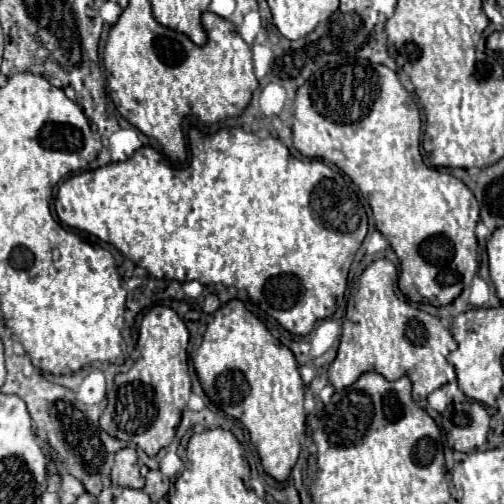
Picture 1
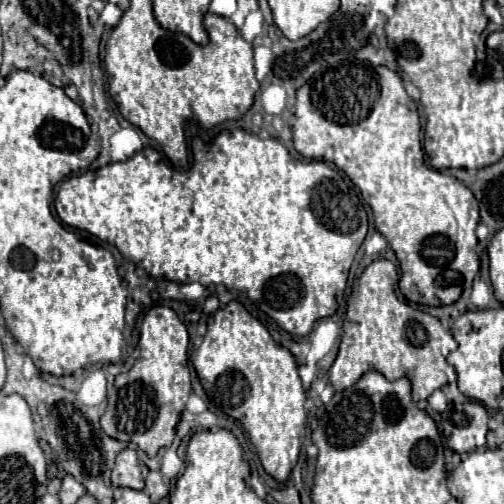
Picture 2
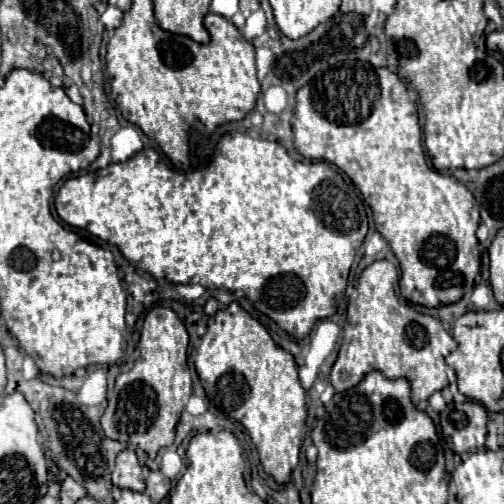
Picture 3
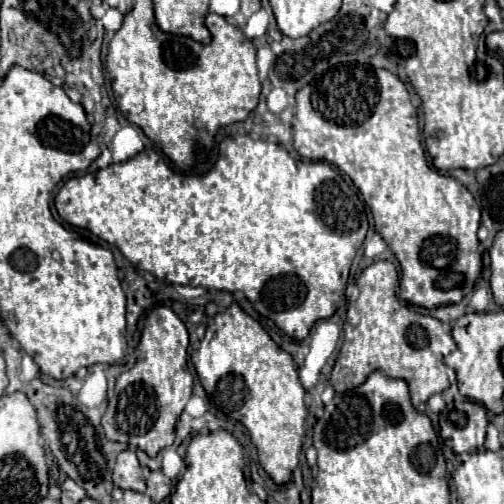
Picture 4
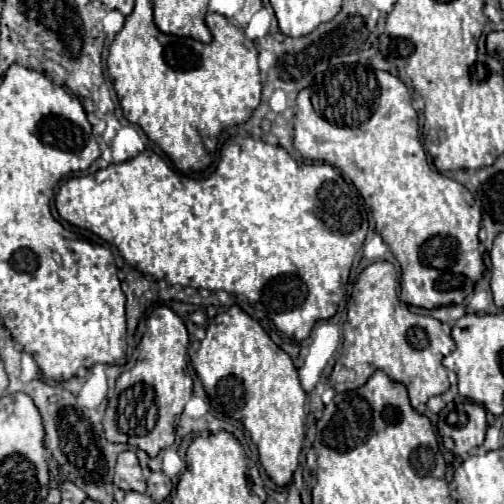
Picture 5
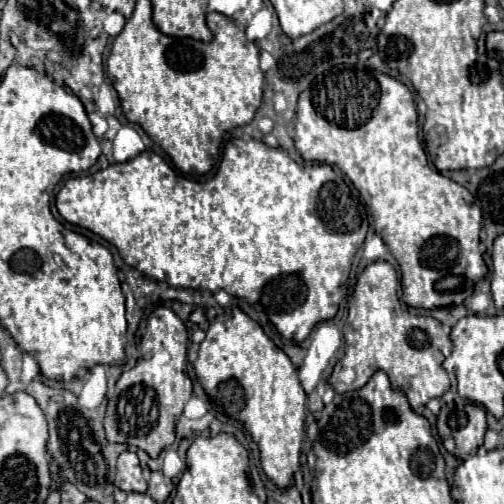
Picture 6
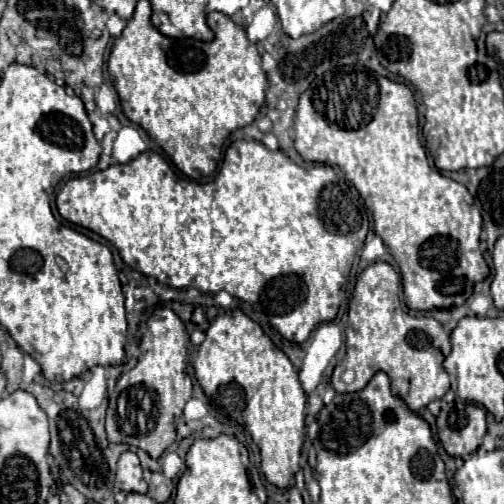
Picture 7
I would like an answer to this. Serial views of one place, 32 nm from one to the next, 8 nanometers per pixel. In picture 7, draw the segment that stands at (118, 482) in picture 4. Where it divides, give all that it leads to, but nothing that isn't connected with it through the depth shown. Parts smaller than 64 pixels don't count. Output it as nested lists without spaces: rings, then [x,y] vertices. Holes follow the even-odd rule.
[[[124,452],[118,460],[118,472],[116,472],[116,488],[124,492],[146,492],[148,484],[142,478],[140,460],[134,452]]]

